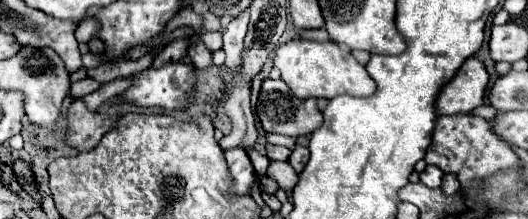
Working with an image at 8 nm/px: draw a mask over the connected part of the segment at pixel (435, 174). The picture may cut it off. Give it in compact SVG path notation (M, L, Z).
M426 166L426 170L420 174L420 180L430 188L438 188L442 184L442 176L444 172L438 166Z

